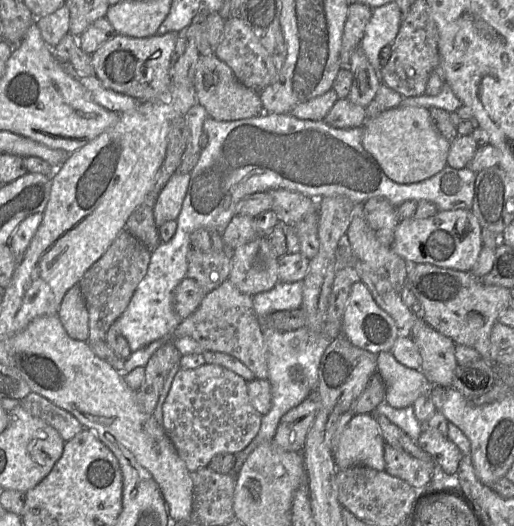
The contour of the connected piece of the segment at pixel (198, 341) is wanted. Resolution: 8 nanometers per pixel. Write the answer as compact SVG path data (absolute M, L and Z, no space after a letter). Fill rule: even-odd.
M229 279L205 295L198 308L181 321L172 338L181 356L202 354L204 351L226 353L245 364L255 379L267 379L267 348L254 310L253 297L242 293Z

